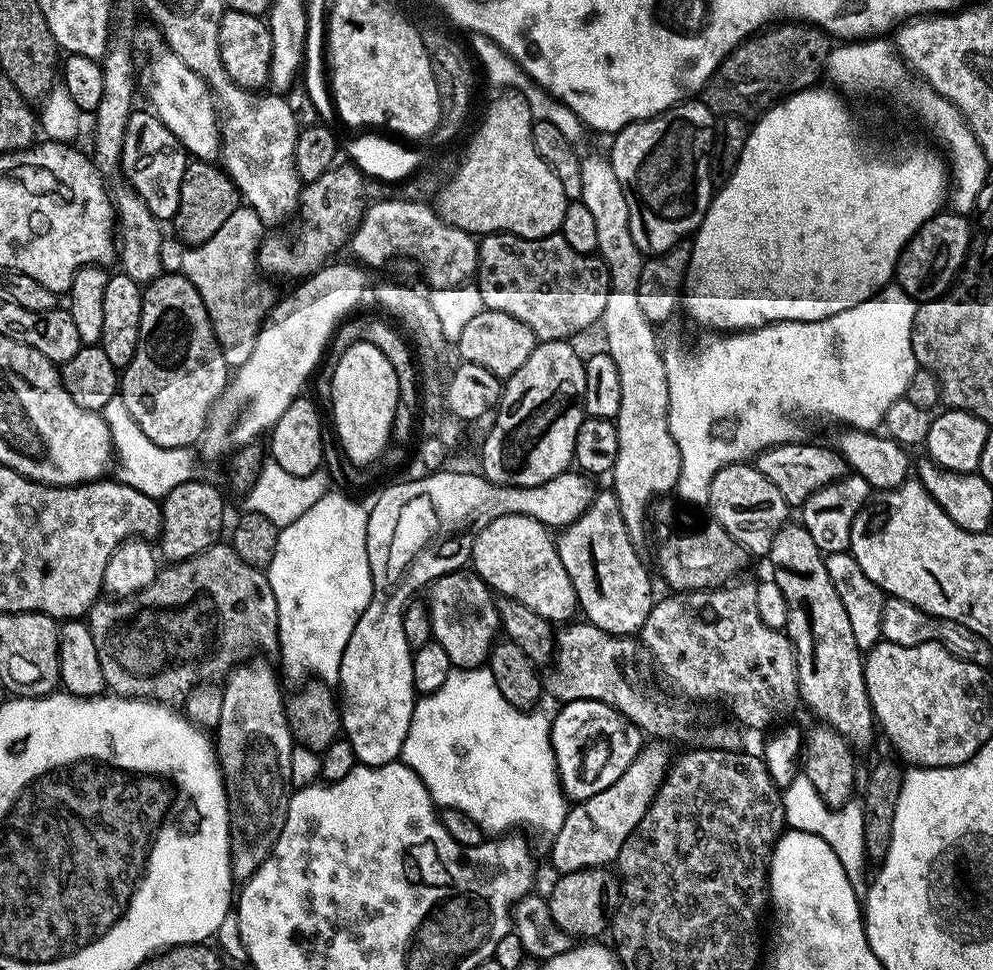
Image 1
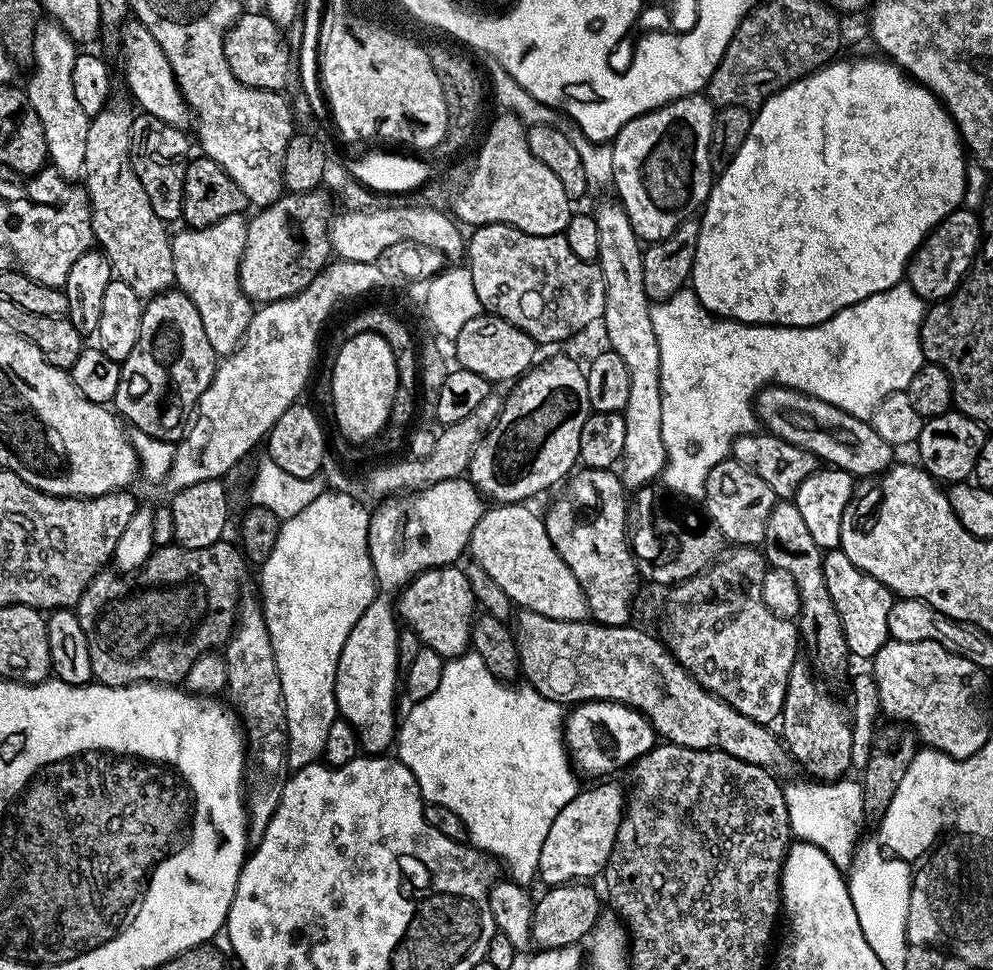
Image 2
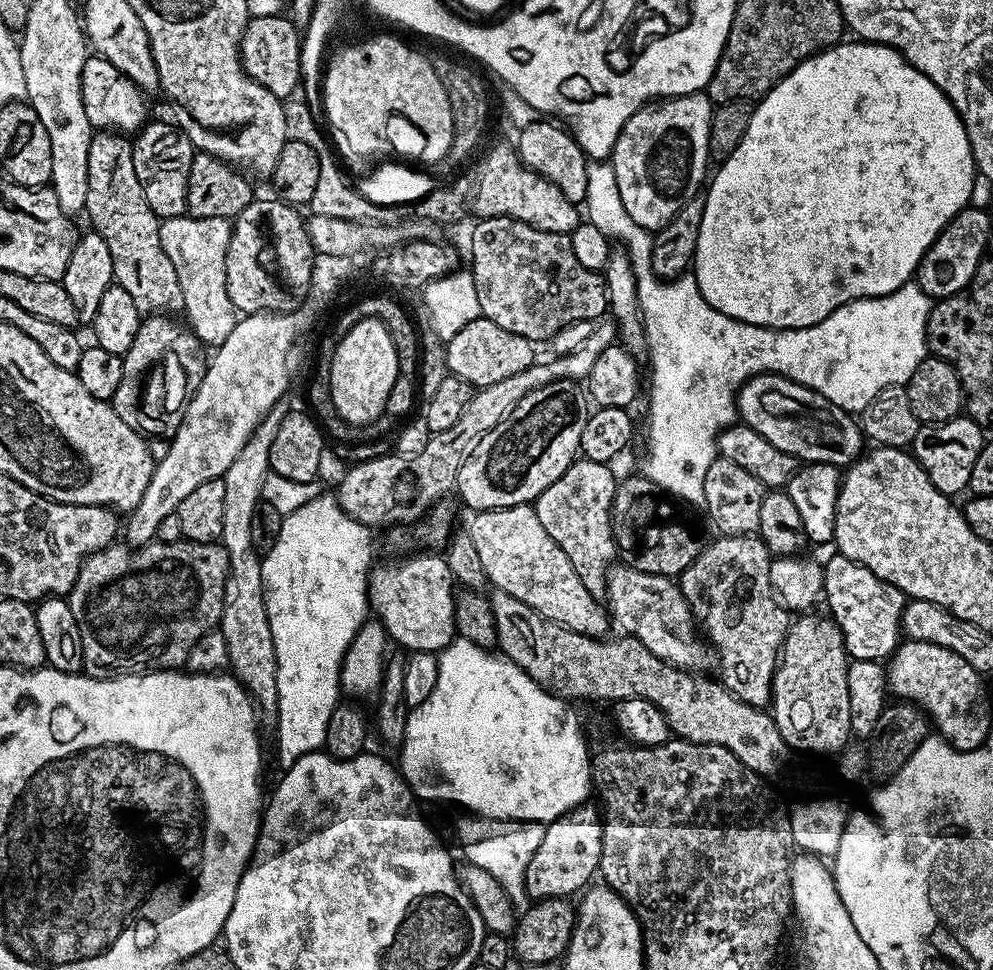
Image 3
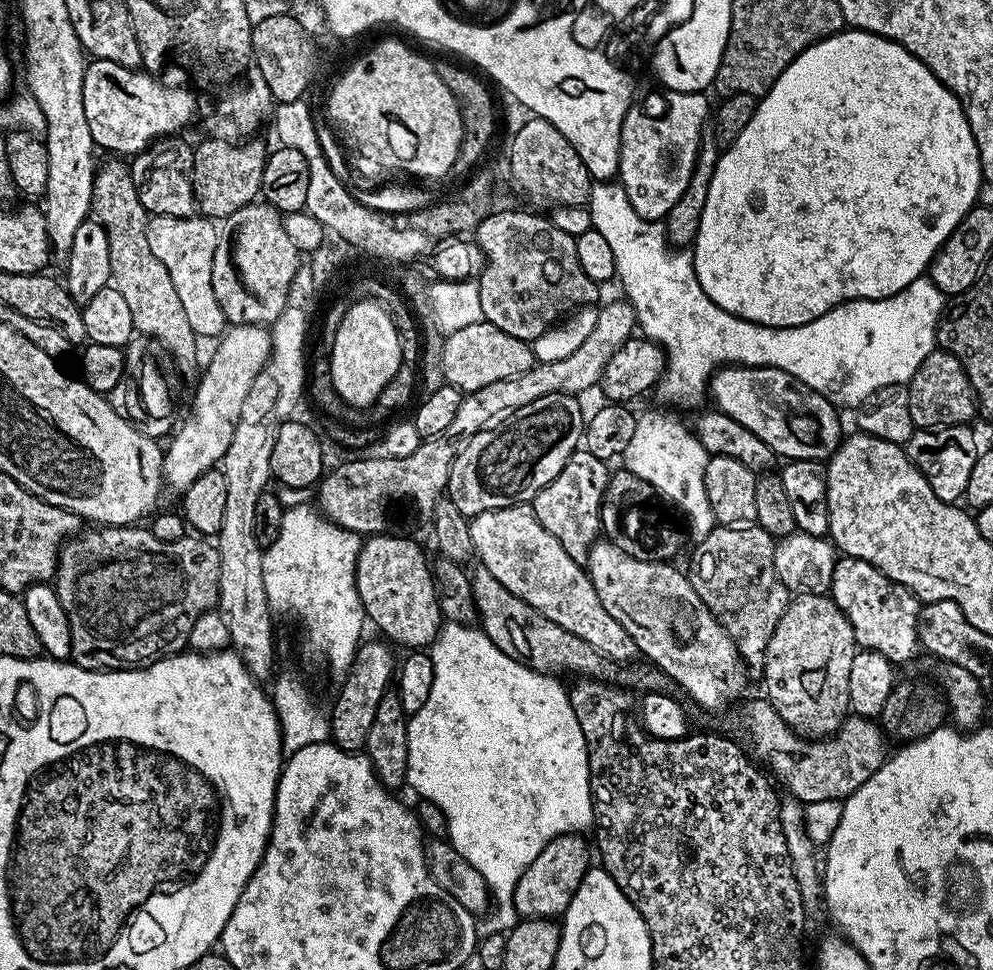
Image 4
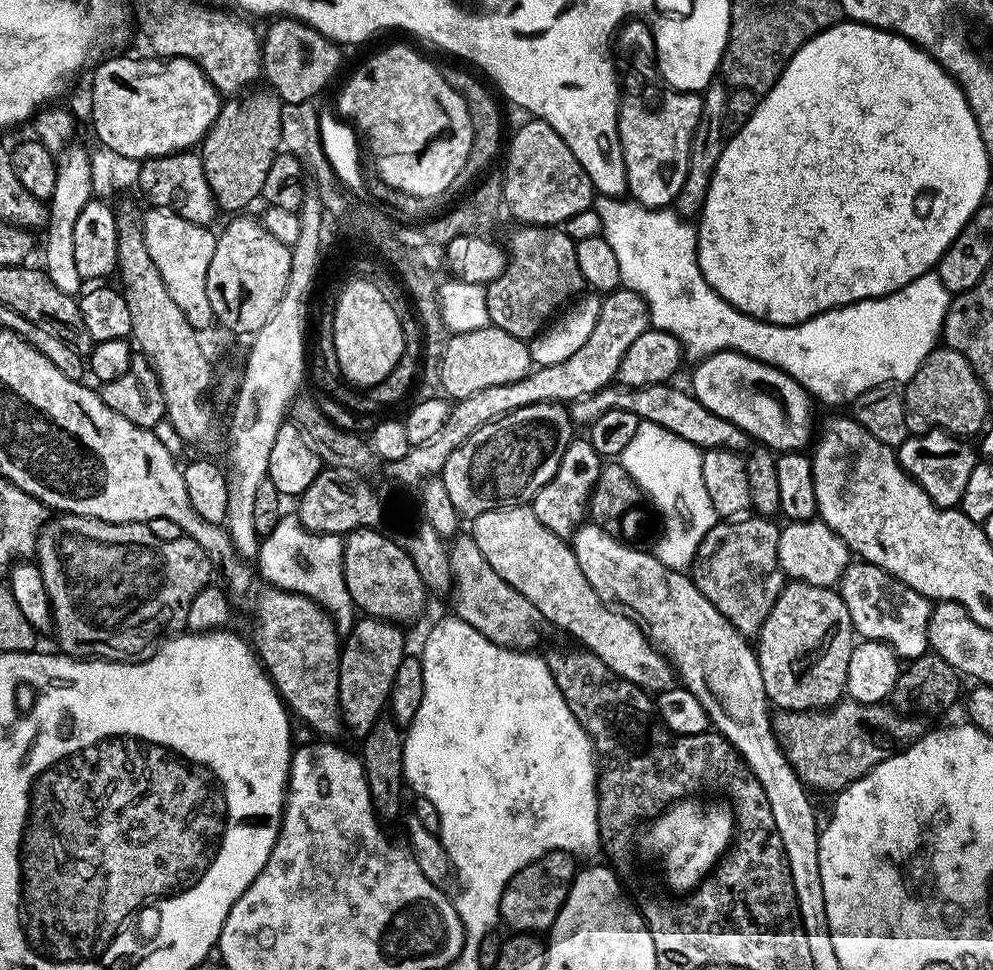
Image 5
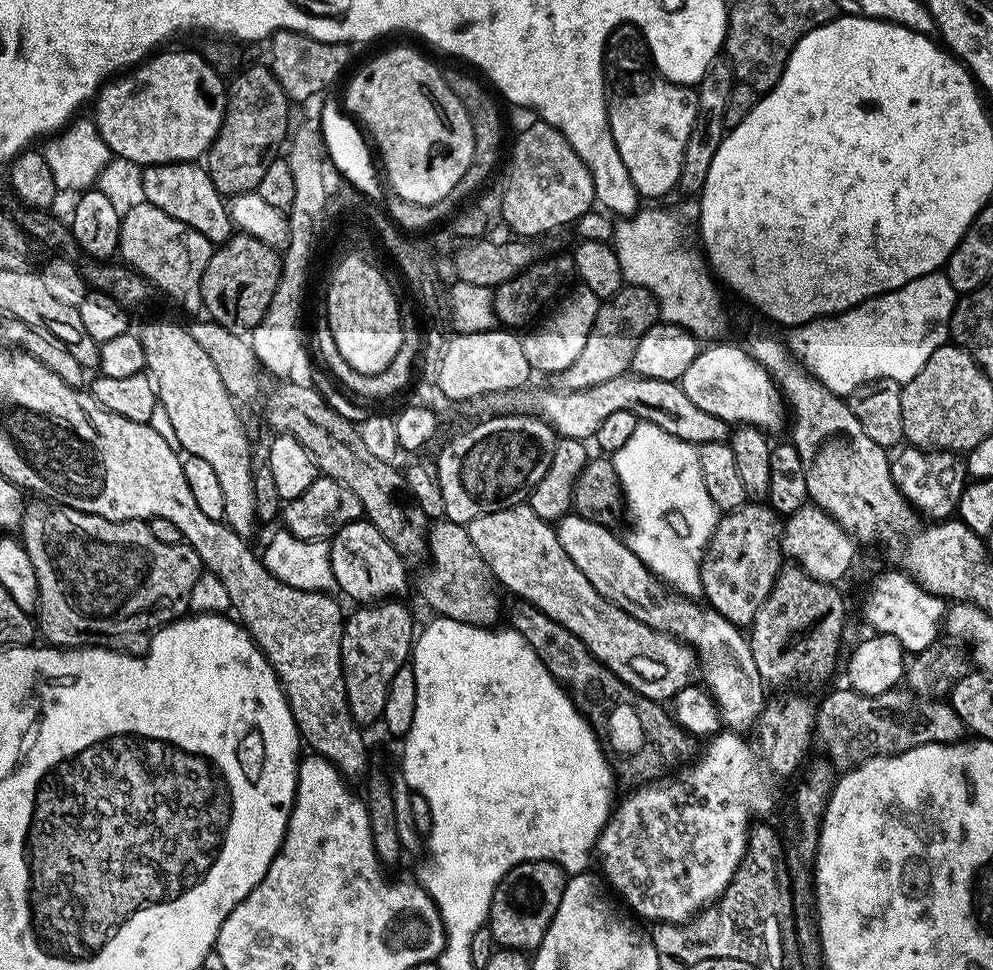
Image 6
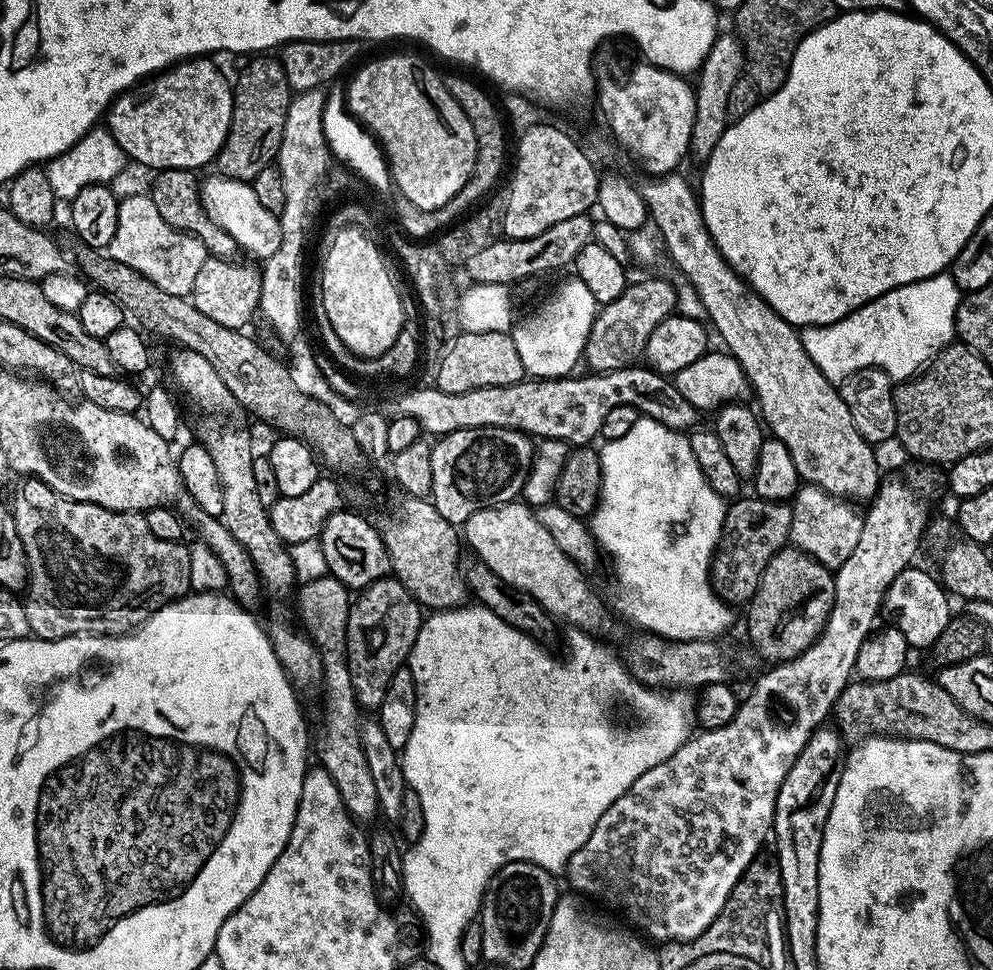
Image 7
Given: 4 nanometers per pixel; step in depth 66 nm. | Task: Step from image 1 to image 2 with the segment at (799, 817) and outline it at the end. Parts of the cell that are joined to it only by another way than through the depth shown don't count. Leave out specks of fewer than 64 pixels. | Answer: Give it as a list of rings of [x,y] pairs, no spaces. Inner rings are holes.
[[[852,779],[835,782],[805,780],[806,782],[792,782],[783,787],[788,824],[793,837],[803,843],[818,846],[842,870],[851,867],[855,847],[862,834],[860,830],[866,819],[863,783],[859,779]]]

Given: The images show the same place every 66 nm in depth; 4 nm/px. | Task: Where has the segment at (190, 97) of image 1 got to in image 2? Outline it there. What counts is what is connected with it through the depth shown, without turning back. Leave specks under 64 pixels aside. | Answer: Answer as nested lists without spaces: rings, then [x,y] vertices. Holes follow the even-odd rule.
[[[127,21],[121,29],[122,34],[122,60],[124,62],[124,78],[129,88],[127,91],[139,109],[152,117],[160,118],[167,124],[176,127],[185,127],[187,120],[191,119],[191,111],[185,102],[184,95],[176,82],[173,68],[166,59],[166,54],[155,41],[154,36],[140,21]]]

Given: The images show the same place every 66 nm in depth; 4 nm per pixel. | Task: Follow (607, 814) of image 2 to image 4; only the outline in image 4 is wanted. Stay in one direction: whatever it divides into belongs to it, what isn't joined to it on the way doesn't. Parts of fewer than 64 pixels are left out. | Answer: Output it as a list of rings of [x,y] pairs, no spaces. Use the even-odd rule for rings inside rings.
[[[569,834],[554,838],[544,847],[542,854],[538,854],[538,858],[534,858],[530,866],[526,866],[513,888],[513,906],[517,917],[556,918],[566,910],[570,898],[574,898],[582,878],[590,867],[590,844],[582,837],[580,834]]]

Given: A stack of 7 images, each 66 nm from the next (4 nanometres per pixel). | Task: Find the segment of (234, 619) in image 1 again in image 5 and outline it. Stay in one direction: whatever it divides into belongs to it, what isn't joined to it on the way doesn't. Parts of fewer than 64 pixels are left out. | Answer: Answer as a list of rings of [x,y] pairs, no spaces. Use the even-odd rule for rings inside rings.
[[[67,514],[55,518],[40,529],[34,560],[46,582],[54,637],[63,655],[139,662],[151,656],[165,638],[185,631],[187,604],[209,587],[212,572],[214,576],[212,559],[198,542],[183,534],[177,540],[165,540],[153,529],[152,533],[148,524],[115,524]]]

